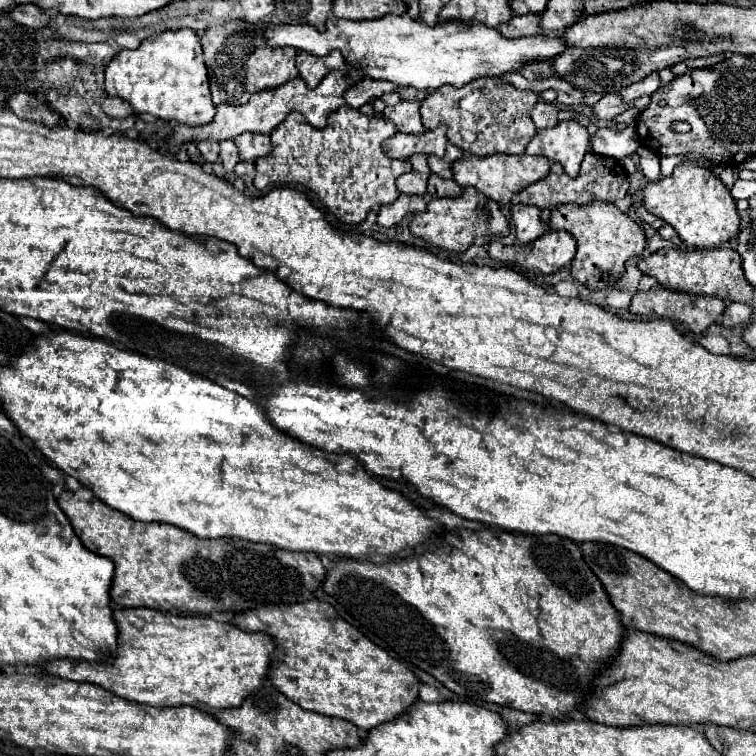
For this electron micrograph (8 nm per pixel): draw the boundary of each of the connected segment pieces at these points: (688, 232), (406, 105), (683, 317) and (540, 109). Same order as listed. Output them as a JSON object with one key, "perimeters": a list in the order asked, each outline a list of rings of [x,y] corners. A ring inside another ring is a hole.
{"perimeters":[[[[682,163],[674,169],[670,177],[662,177],[660,181],[650,181],[642,189],[644,207],[670,223],[676,233],[682,237],[682,241],[696,249],[714,249],[732,239],[740,229],[738,209],[730,195],[730,191],[724,187],[724,183],[706,167],[700,167],[698,163]]],[[[400,101],[392,107],[384,109],[384,119],[392,121],[400,133],[420,135],[424,129],[420,119],[420,103],[418,101]]],[[[656,285],[648,291],[638,291],[632,297],[630,303],[630,311],[634,315],[642,315],[642,317],[660,317],[660,319],[672,319],[672,321],[680,321],[686,327],[690,327],[694,333],[704,333],[718,315],[722,315],[724,311],[724,301],[718,297],[710,297],[710,295],[688,295],[688,293],[680,293],[680,291],[672,291],[668,287]]],[[[538,101],[536,107],[532,109],[532,121],[538,129],[548,129],[554,127],[558,123],[558,107],[554,103],[546,103],[546,101]]]]}

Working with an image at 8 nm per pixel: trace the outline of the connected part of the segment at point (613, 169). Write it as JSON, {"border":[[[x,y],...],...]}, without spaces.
{"border":[[[586,153],[584,163],[582,163],[582,171],[578,177],[568,177],[562,169],[560,163],[552,163],[550,175],[524,187],[524,191],[518,193],[520,201],[524,205],[536,205],[538,209],[550,207],[550,205],[560,205],[560,203],[578,203],[578,205],[586,205],[592,199],[604,199],[604,201],[618,201],[622,197],[626,197],[628,191],[628,173],[624,169],[624,165],[616,159],[608,159],[596,153]]]}

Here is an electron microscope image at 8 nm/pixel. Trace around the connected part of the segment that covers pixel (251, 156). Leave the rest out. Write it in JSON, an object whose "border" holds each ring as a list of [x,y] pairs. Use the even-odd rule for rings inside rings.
{"border":[[[244,133],[238,135],[234,139],[238,151],[240,151],[240,159],[242,161],[256,161],[258,157],[268,155],[268,151],[272,151],[272,143],[268,135],[258,135],[258,133]]]}

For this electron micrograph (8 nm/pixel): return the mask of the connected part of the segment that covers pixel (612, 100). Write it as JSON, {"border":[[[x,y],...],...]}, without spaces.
{"border":[[[606,93],[596,105],[594,105],[594,113],[600,121],[610,121],[616,115],[620,115],[624,109],[628,109],[628,103],[624,103],[620,99],[618,93]]]}

